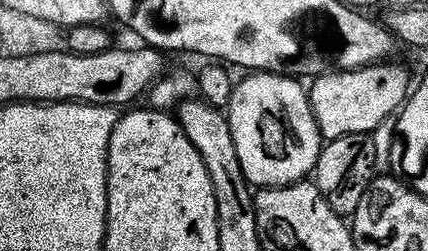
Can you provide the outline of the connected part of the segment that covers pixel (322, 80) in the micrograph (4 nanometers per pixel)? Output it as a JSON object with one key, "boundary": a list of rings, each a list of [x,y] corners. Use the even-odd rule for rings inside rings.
{"boundary":[[[393,61],[373,63],[371,67],[329,69],[313,78],[307,88],[308,100],[316,124],[325,140],[337,139],[350,133],[367,135],[375,132],[379,123],[393,118],[410,94],[408,71]]]}

